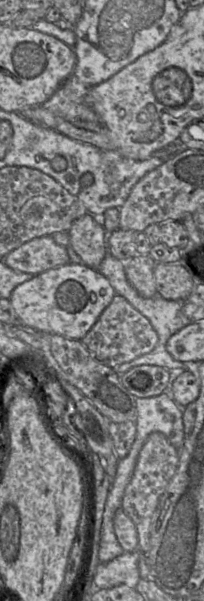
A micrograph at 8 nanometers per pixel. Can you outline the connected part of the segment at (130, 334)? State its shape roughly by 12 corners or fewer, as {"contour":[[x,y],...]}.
{"contour":[[116,294],[81,342],[116,368],[150,353],[158,335]]}

